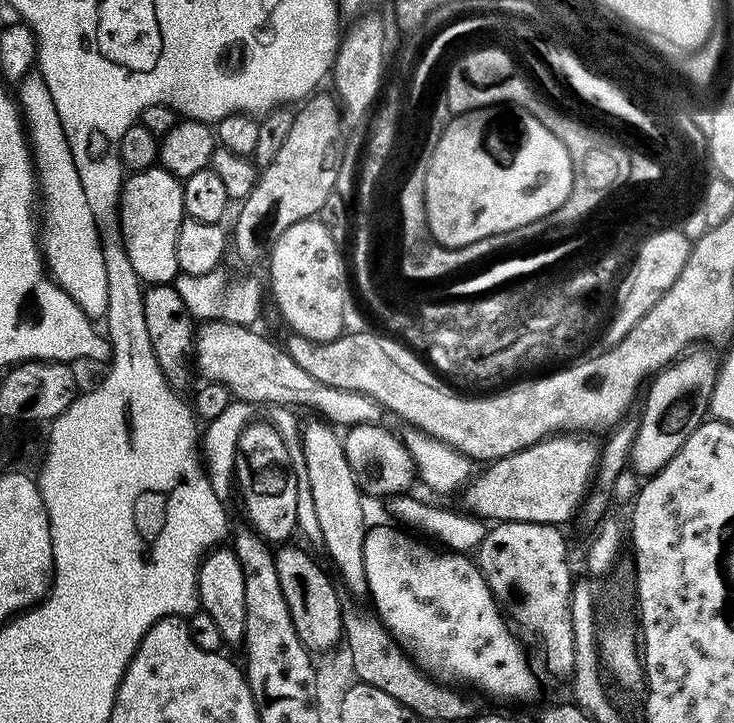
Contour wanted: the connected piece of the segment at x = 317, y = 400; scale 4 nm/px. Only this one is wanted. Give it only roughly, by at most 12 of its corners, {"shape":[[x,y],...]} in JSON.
{"shape":[[255,327],[196,329],[205,381],[253,406],[313,408],[333,426],[379,424],[374,397],[318,382]]}

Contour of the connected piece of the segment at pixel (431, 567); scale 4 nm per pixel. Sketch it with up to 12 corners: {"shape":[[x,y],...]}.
{"shape":[[364,534],[367,595],[430,676],[532,700],[525,645],[471,555]]}

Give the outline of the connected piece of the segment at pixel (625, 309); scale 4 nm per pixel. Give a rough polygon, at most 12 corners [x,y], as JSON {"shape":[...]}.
{"shape":[[676,226],[639,241],[615,287],[609,345],[674,286],[692,244]]}

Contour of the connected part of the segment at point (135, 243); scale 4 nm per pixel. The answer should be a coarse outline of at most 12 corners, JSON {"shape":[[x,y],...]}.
{"shape":[[159,166],[120,189],[126,254],[145,285],[180,272],[183,183]]}

